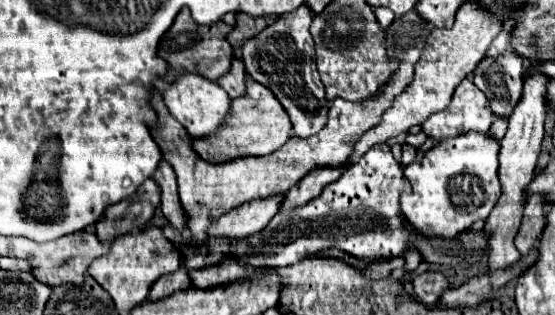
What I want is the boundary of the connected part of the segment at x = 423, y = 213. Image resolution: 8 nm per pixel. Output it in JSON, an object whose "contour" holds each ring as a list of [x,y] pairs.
{"contour":[[[464,133],[446,141],[426,141],[418,147],[414,163],[404,169],[412,193],[400,195],[404,217],[424,237],[454,239],[474,221],[486,219],[500,197],[498,141],[488,133]]]}

